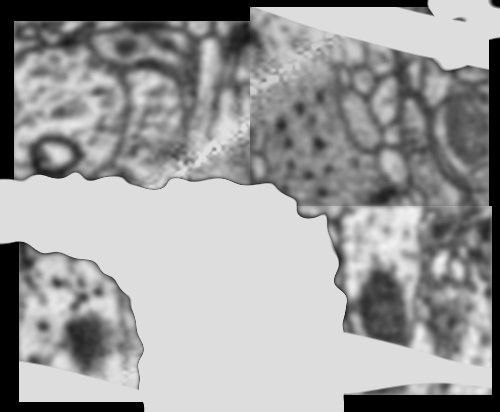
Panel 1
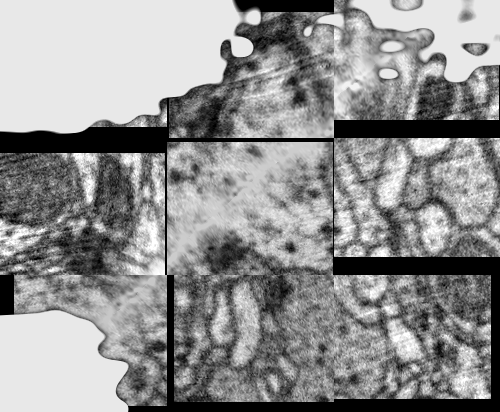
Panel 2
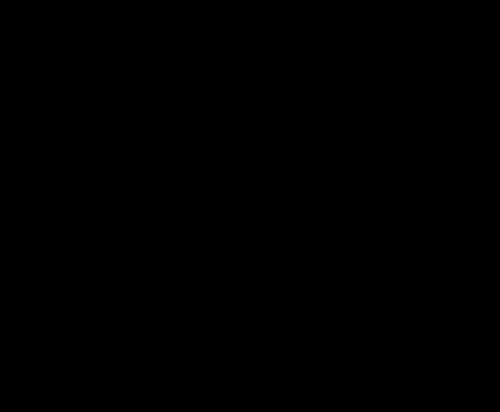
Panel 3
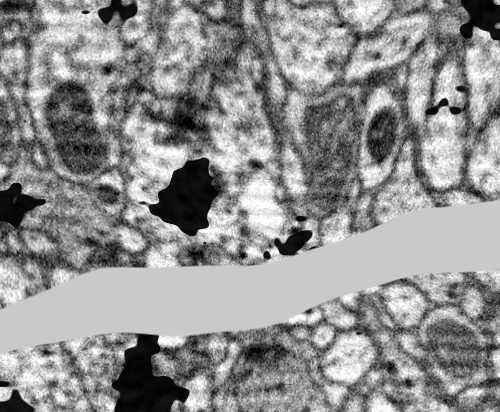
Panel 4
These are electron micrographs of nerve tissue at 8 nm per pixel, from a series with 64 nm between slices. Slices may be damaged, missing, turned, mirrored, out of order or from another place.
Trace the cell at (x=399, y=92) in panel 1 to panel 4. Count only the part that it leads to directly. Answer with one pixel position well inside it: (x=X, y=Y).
(x=354, y=354)

